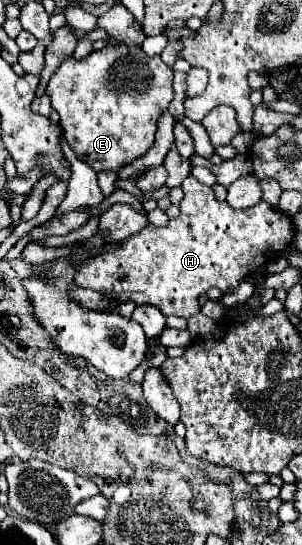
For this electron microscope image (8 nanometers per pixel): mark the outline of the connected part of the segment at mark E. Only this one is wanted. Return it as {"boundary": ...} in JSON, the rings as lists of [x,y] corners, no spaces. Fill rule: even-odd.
{"boundary":[[[105,46],[83,60],[67,56],[45,94],[59,112],[63,136],[77,158],[95,172],[119,172],[153,148],[157,120],[173,100],[173,70],[161,56],[147,56],[141,46]]]}

